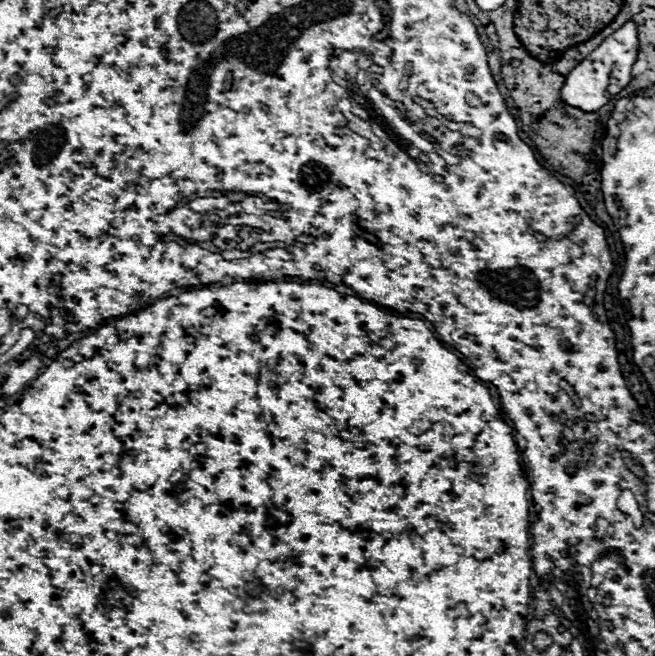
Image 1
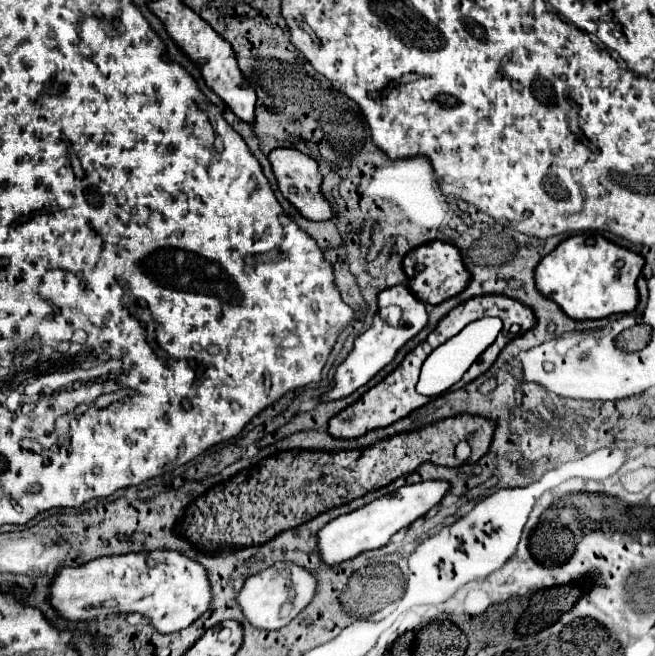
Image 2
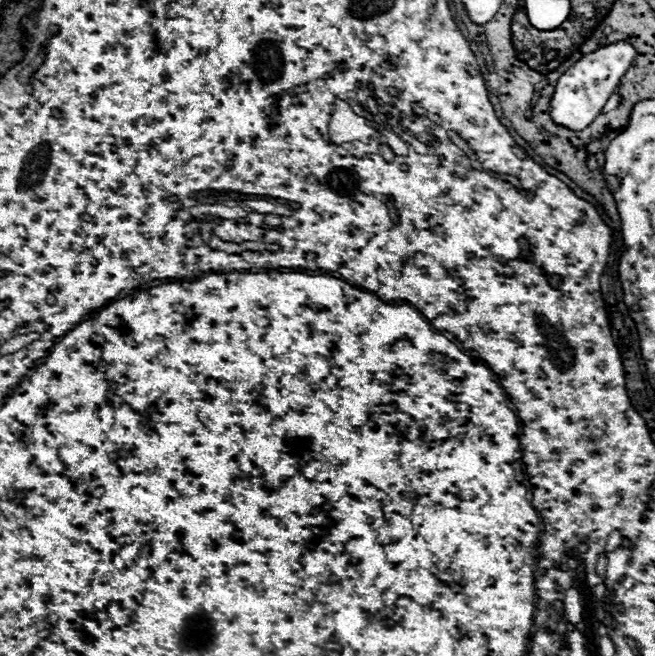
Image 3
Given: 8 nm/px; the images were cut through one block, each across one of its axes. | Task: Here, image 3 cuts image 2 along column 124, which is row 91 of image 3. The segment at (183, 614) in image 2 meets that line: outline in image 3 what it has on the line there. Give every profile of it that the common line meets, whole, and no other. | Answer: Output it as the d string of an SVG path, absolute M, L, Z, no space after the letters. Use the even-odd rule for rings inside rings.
M616 42L610 46L602 46L592 54L586 54L582 60L578 60L572 68L568 68L552 94L550 100L550 116L556 124L570 128L570 130L584 130L594 122L594 118L602 112L606 100L616 90L620 78L626 74L626 70L632 66L636 58L636 50L626 42Z

